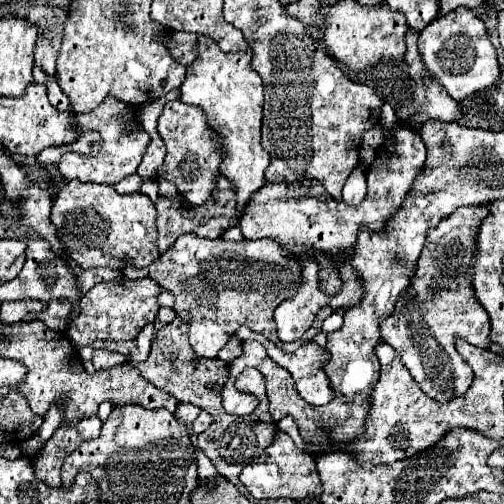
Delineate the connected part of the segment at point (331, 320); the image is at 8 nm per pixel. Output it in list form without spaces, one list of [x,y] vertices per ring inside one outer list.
[[[335,311],[333,315],[329,315],[329,317],[323,321],[323,331],[325,331],[325,333],[331,333],[331,331],[339,329],[341,325],[343,325],[343,313]]]

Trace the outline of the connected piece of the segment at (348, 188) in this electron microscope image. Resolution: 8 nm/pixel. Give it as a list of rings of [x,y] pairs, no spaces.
[[[357,165],[349,177],[347,177],[347,183],[343,187],[343,201],[347,205],[357,205],[363,201],[367,193],[367,181],[365,181],[365,169],[361,165]]]

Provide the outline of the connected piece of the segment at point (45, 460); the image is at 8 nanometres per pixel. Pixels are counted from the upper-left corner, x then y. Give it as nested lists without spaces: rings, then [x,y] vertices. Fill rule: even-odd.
[[[95,415],[83,417],[79,423],[71,423],[71,427],[57,427],[53,437],[45,443],[45,447],[35,455],[33,469],[39,479],[57,487],[61,485],[61,465],[79,443],[97,437],[101,431],[101,419]]]

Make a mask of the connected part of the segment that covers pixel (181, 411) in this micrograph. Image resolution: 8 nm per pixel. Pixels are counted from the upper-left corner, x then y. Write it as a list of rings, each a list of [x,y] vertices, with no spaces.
[[[179,403],[177,411],[175,411],[175,417],[177,417],[179,421],[191,423],[191,421],[193,421],[193,419],[195,419],[199,413],[201,413],[201,407],[191,405],[191,403]]]

